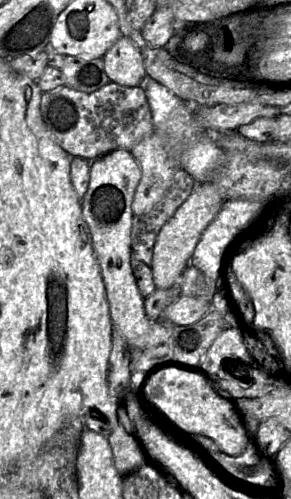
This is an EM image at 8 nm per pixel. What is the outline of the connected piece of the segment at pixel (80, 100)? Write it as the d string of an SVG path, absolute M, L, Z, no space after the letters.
M109 82L94 92L83 92L67 85L43 92L40 111L58 144L71 156L95 161L118 150L131 150L153 130L151 109L141 86Z

